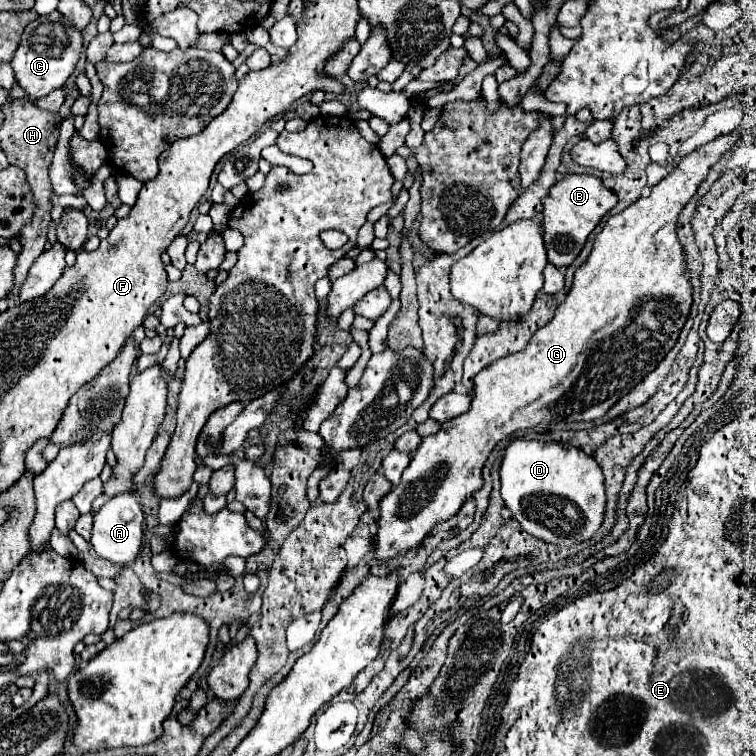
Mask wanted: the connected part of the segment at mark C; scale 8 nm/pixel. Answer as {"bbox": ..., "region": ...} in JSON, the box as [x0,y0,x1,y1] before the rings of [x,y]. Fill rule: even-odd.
{"bbox":[10,10,82,98],"region":[[[56,10],[48,16],[36,18],[24,28],[20,46],[14,52],[10,66],[14,70],[18,86],[24,88],[24,92],[30,98],[42,98],[66,84],[68,76],[74,72],[80,50],[82,50],[82,34],[74,30],[74,26],[70,26],[70,22],[66,22],[66,18]]]}

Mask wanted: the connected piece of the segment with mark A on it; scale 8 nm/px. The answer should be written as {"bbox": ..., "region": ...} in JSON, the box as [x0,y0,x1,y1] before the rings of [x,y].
{"bbox":[92,492,144,564],"region":[[[134,492],[130,494],[118,494],[110,498],[96,514],[94,514],[94,528],[92,528],[92,546],[98,552],[98,556],[116,562],[116,564],[130,564],[136,560],[140,544],[142,544],[142,522],[144,512],[138,504],[138,498]]]}

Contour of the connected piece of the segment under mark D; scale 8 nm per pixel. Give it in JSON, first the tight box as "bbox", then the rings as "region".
{"bbox":[500,440,604,546],"region":[[[514,440],[506,450],[500,464],[500,484],[502,498],[506,508],[512,510],[514,518],[520,526],[554,546],[572,546],[576,542],[584,542],[592,538],[604,516],[604,478],[602,470],[592,456],[586,456],[580,448],[562,442],[542,442],[542,440]]]}

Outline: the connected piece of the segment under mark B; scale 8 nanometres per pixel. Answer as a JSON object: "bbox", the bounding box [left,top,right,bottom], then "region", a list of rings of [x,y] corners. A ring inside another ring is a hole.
{"bbox":[542,174,618,268],"region":[[[564,174],[562,180],[558,180],[546,198],[542,198],[542,228],[544,228],[544,246],[548,252],[548,260],[562,268],[562,266],[570,266],[574,262],[574,258],[578,256],[578,252],[584,248],[584,242],[588,238],[588,234],[598,226],[598,222],[604,218],[604,214],[608,214],[618,202],[618,196],[608,190],[602,180],[598,176],[592,174]]]}

